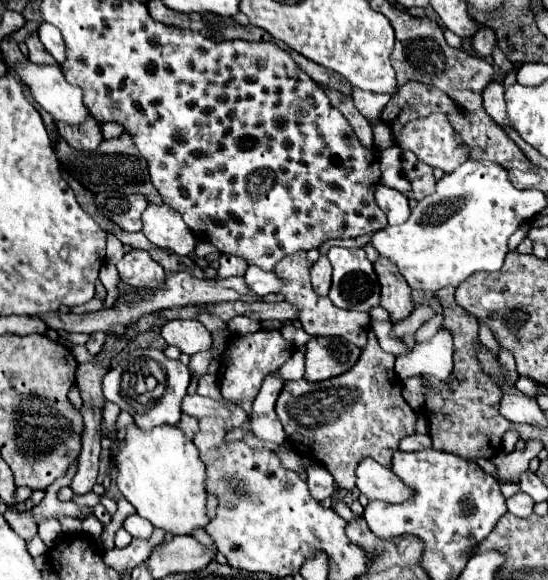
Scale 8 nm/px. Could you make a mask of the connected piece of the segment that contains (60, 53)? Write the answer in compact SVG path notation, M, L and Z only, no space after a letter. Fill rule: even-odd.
M41 24L37 34L39 34L39 40L43 42L43 46L47 48L47 52L53 54L53 58L59 64L63 64L65 62L65 42L61 38L61 32L51 24Z

